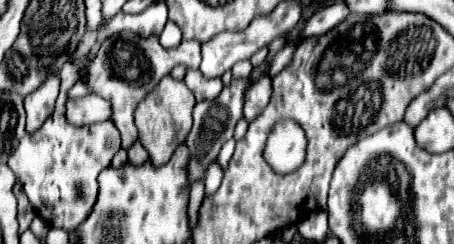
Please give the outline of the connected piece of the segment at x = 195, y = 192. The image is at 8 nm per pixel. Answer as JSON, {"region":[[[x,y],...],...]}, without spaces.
{"region":[[[200,180],[200,184],[194,184],[190,190],[190,226],[192,228],[196,224],[196,214],[198,214],[196,208],[200,208],[202,196],[204,196],[204,180]]]}

